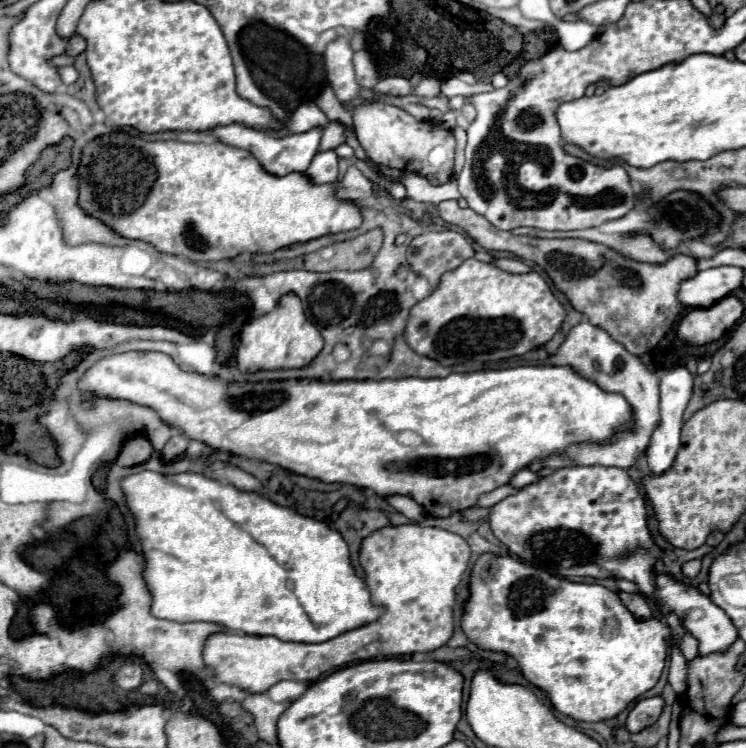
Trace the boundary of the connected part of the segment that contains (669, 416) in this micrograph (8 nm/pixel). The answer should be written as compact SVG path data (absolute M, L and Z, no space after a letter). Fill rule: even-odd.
M670 366L662 370L660 374L660 424L656 426L656 432L652 432L650 446L646 452L648 466L654 474L668 470L676 458L676 452L680 448L680 428L684 422L682 416L692 398L692 392L694 392L694 376L688 372L686 366Z

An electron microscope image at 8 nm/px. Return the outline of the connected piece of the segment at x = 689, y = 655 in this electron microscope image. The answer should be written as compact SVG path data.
M685 633L679 643L679 648L687 661L693 660L697 655L698 640L689 633Z

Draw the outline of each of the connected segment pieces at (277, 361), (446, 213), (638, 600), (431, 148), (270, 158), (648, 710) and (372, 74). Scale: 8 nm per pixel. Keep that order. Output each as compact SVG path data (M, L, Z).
M294 292L280 296L272 312L266 312L258 318L252 318L240 330L240 342L236 348L236 360L240 362L242 372L256 370L278 370L278 368L300 368L306 366L324 346L324 340L318 328L308 322L300 298Z
M456 200L440 202L438 216L448 224L464 228L466 234L486 250L506 250L542 266L578 312L586 314L594 326L604 328L616 342L636 356L650 352L672 328L676 316L682 312L682 304L676 296L678 286L682 280L692 278L698 266L696 258L684 254L676 254L662 264L636 262L618 250L580 238L536 238L536 244L532 246L530 238L498 230L470 208L460 208Z
M618 592L620 600L624 602L624 606L636 616L636 618L648 618L652 616L652 606L648 604L648 600L642 594L628 594L628 592Z
M366 102L356 106L352 110L352 120L360 146L376 164L384 164L400 170L414 170L420 176L428 178L434 186L450 180L452 166L454 166L452 146L456 146L456 140L450 130L446 132L440 124L430 120L428 124L424 120L416 120L406 110L382 102Z
M230 124L230 126L220 126L220 128L212 130L212 134L220 142L224 142L228 146L252 152L252 156L262 164L262 168L268 174L286 176L286 174L292 174L292 172L304 172L310 166L312 158L318 152L322 128L314 128L314 130L308 130L304 134L288 134L288 136L280 136L278 138L278 136L272 136L272 134L256 130L256 128L246 128L246 126L240 126L240 124Z
M662 696L640 700L628 714L628 720L626 720L628 732L640 732L640 730L652 726L658 720L658 716L662 714L662 708L664 708Z
M360 50L354 54L352 58L354 62L354 70L356 70L356 82L364 88L372 88L378 80L380 80L380 74L370 58L370 54L366 50Z

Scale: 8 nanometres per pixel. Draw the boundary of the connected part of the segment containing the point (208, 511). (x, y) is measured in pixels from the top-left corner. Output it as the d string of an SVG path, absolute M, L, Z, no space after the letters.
M144 470L122 478L120 486L142 544L142 576L148 592L152 592L152 616L156 618L214 622L226 630L276 636L284 642L326 642L382 614L382 608L372 606L364 580L352 570L346 542L324 522L274 504L258 492L244 492L194 472L160 474Z

